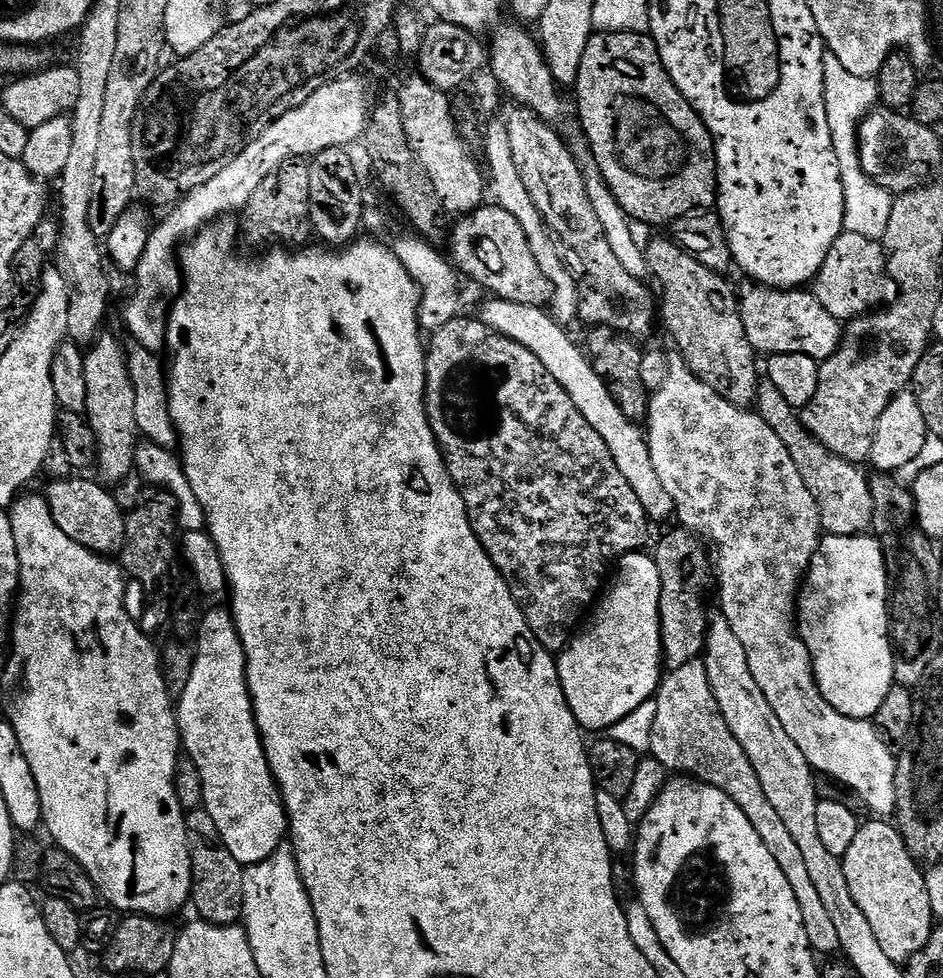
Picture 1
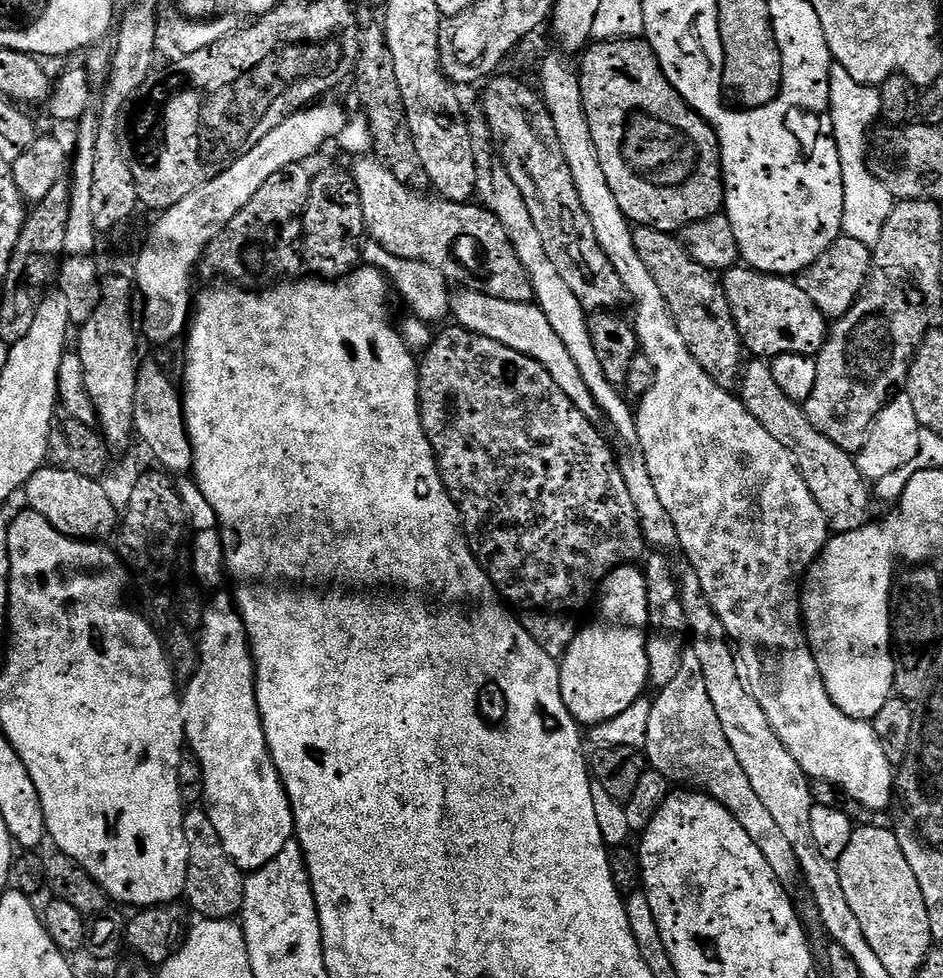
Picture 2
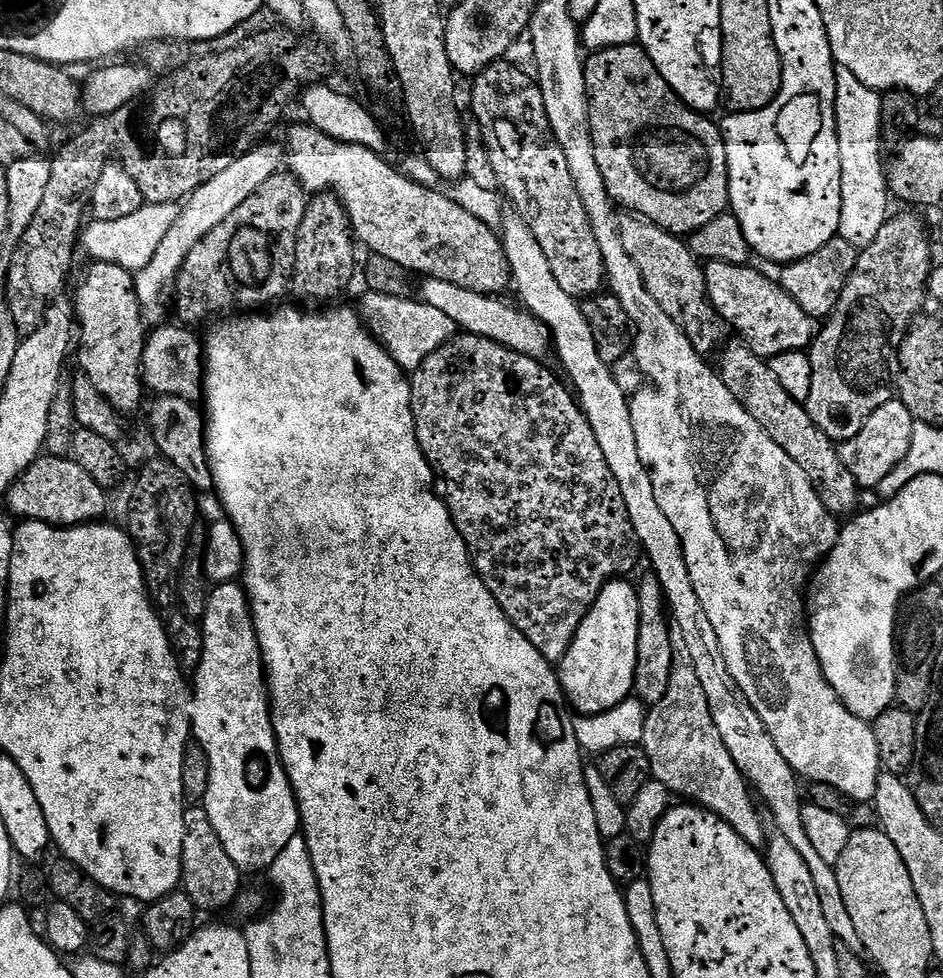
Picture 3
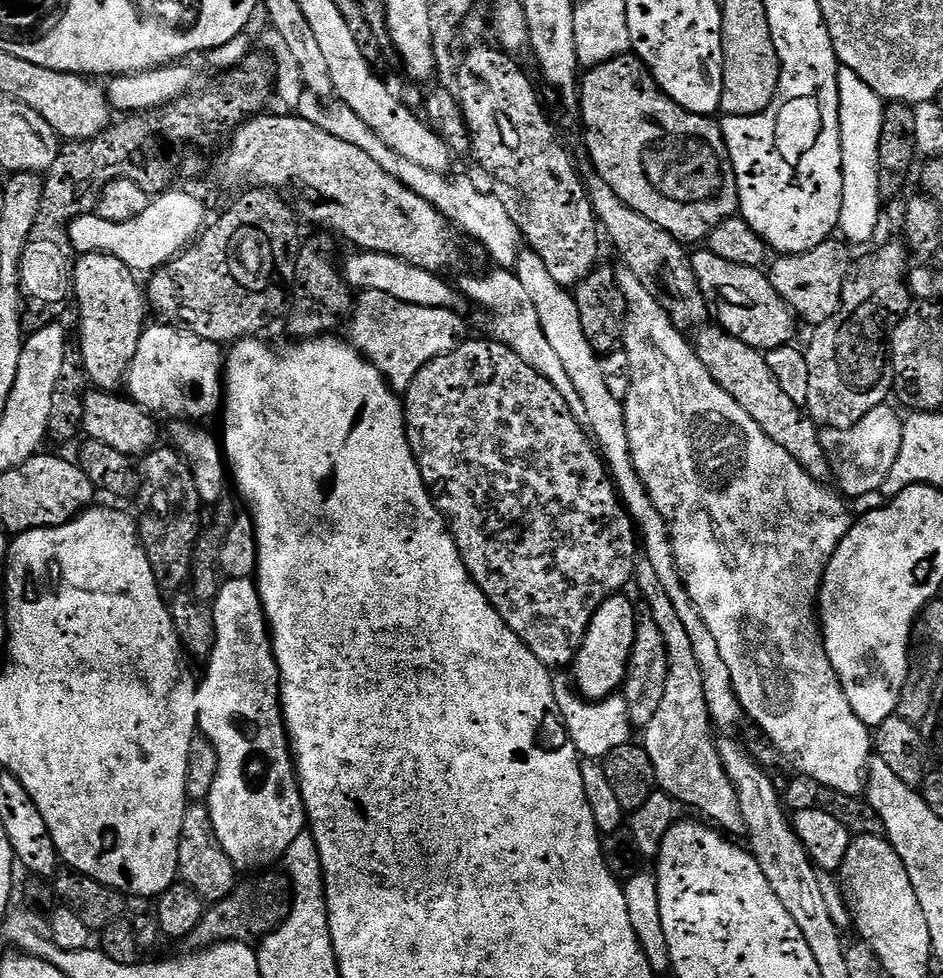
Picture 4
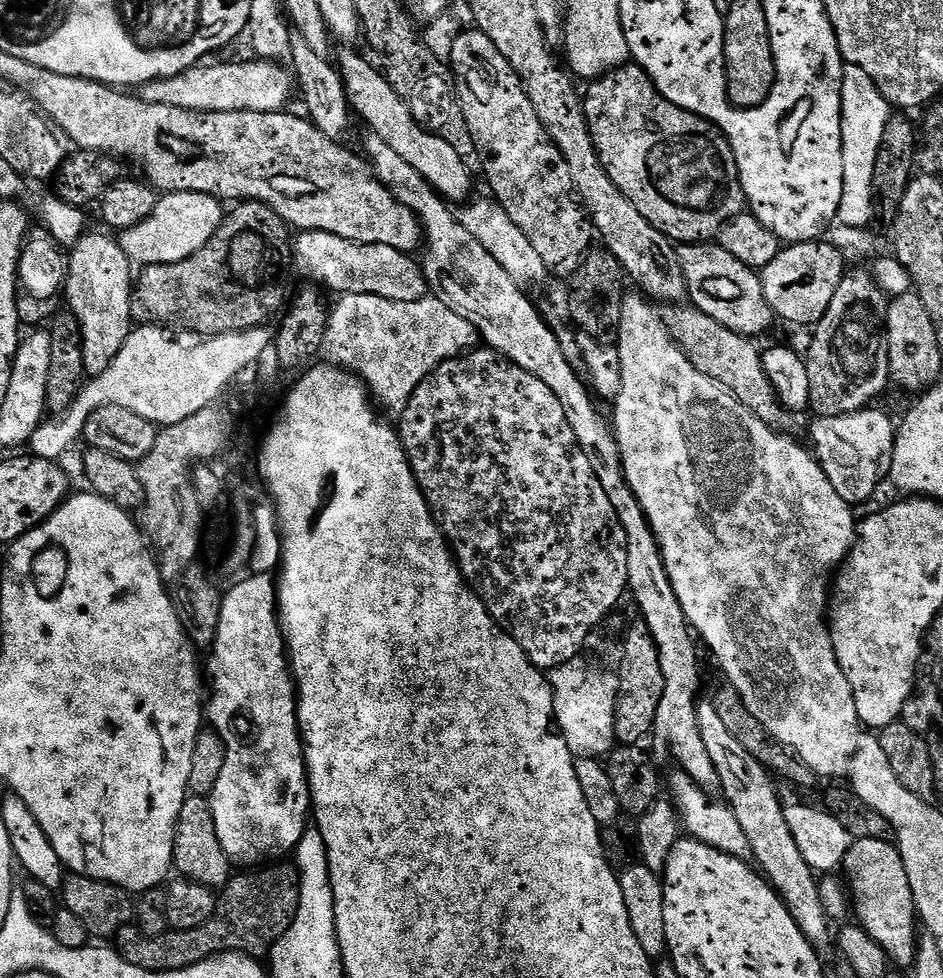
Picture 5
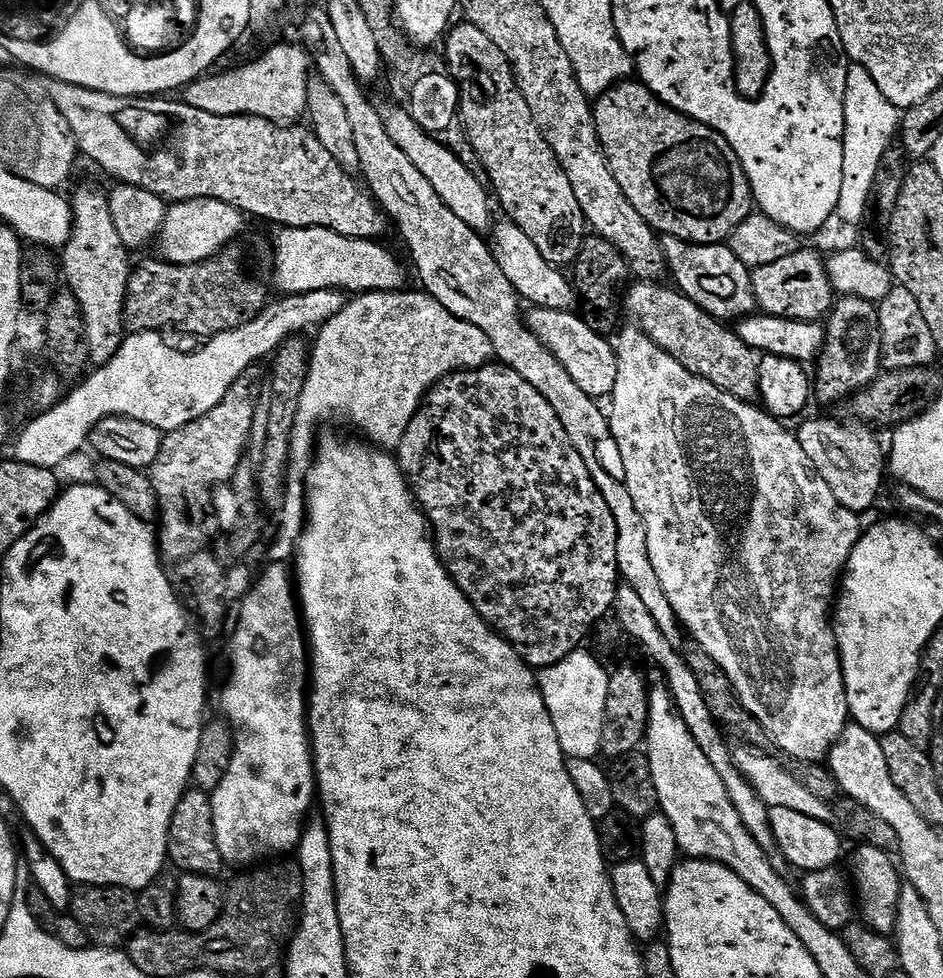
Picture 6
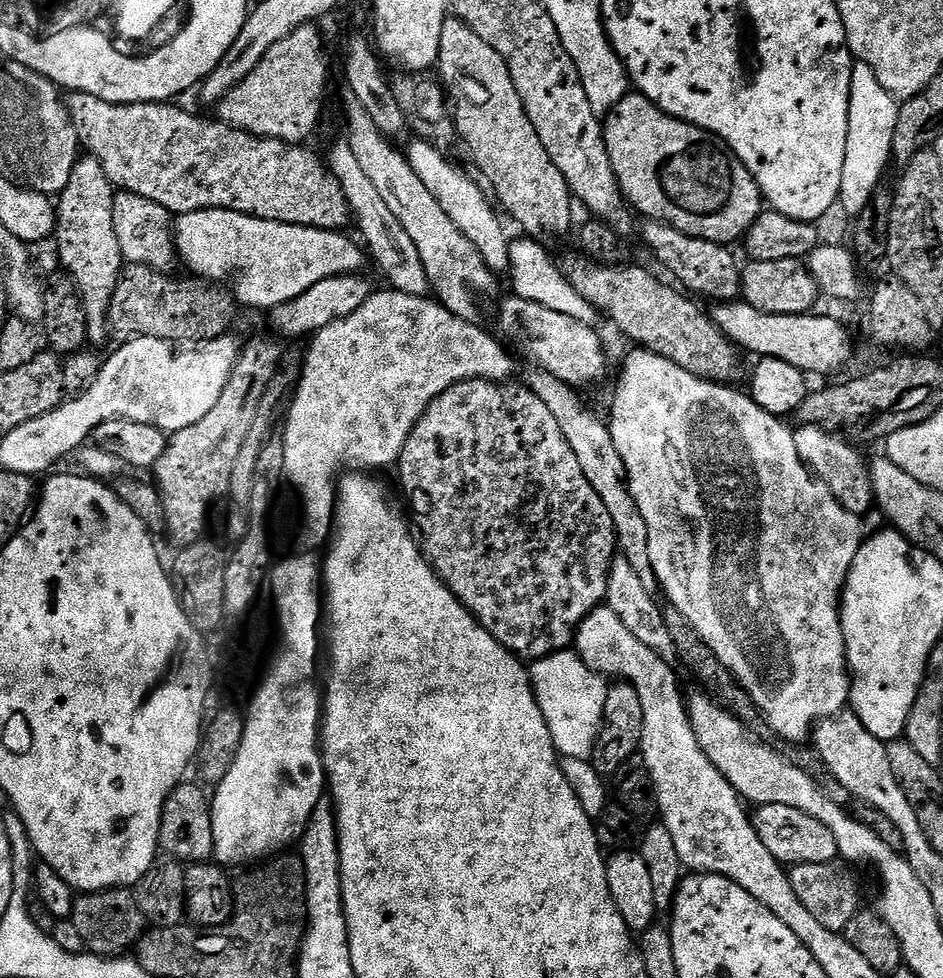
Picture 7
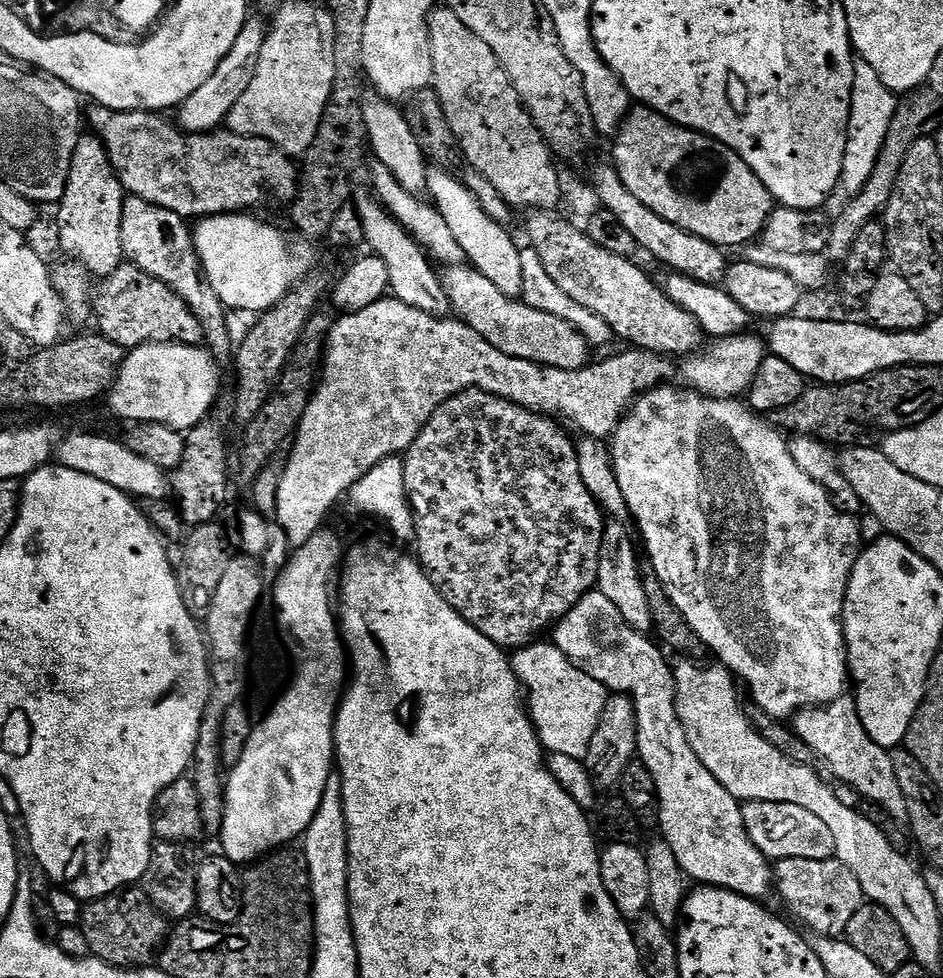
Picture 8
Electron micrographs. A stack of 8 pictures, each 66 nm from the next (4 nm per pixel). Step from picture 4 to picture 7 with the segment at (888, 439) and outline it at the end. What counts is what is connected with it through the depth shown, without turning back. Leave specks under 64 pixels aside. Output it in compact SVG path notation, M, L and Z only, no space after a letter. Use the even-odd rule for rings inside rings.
M800 424L793 431L794 446L798 446L798 454L802 462L819 476L823 484L838 498L838 502L854 515L867 517L868 511L873 511L874 497L872 495L872 478L869 465L864 464L864 456L855 443L840 439L818 426ZM860 451L860 452L859 452Z

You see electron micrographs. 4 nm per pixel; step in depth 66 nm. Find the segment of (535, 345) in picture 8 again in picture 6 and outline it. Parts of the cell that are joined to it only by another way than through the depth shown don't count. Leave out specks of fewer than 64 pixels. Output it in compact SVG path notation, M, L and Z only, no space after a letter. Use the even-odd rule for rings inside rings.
M529 307L526 323L535 336L558 358L558 362L574 378L574 383L593 398L611 397L614 382L618 382L618 358L613 341L607 335L596 332L584 321L583 315L569 310L550 310L549 308Z

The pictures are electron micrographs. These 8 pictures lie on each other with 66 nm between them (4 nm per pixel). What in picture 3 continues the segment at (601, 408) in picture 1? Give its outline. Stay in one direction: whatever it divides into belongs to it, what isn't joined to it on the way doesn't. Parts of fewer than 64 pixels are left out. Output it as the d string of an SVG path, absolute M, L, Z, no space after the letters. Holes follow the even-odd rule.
M428 278L423 283L419 295L424 303L442 310L442 314L450 314L450 322L454 322L461 333L493 340L518 354L532 356L539 361L543 361L544 355L550 352L552 338L548 327L523 307L511 308L510 305L503 304L495 295L483 296L481 292L454 286L454 282Z

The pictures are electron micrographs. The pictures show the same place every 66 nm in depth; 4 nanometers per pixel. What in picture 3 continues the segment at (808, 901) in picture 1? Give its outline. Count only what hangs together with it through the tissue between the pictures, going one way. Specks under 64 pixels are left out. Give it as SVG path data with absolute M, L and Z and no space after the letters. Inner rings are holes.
M677 631L672 632L672 673L666 686L666 698L651 705L642 747L650 758L654 779L662 782L669 793L676 795L677 792L680 798L687 797L722 818L750 847L760 850L767 845L770 832L764 829L753 789L738 770L730 750L726 750L726 742L722 742L714 718L710 718L706 690L702 690L702 682L698 682L698 674L694 674L694 661L686 650L686 642L682 642L682 634Z

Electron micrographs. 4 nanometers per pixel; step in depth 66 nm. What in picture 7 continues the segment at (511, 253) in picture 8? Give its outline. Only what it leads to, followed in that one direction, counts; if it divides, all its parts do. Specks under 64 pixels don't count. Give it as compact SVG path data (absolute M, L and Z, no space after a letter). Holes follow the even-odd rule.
M412 138L408 148L406 147L406 155L414 174L418 174L418 178L422 178L422 186L426 186L426 190L430 190L434 198L438 198L438 206L446 210L450 222L454 222L454 226L458 226L458 230L462 230L462 234L466 234L466 238L470 238L470 242L478 246L478 254L486 258L486 266L490 266L494 273L507 273L510 269L510 236L504 233L501 213L494 207L489 193L483 192L479 183L475 179L472 181L462 169L455 168L444 157L447 155L435 148L429 140Z

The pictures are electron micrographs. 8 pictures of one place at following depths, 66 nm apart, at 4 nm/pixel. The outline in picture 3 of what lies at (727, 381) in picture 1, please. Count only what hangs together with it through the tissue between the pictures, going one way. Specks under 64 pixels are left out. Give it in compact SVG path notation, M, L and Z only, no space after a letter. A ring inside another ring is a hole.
M625 215L620 221L620 233L626 254L634 258L634 266L638 266L646 288L654 294L654 300L660 302L666 314L670 314L672 321L686 334L690 346L694 346L701 356L711 357L711 352L715 353L725 343L724 335L729 335L730 329L708 300L708 286L701 261L696 259L681 237L671 236L641 216Z

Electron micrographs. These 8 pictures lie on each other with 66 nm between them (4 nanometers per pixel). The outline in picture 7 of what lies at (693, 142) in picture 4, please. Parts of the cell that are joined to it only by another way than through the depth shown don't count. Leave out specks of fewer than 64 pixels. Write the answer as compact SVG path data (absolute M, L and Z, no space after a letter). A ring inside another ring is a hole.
M629 91L622 102L608 113L603 126L606 150L610 154L610 166L614 166L620 195L637 213L640 211L644 215L645 221L656 220L660 224L674 226L674 230L682 230L682 234L687 236L732 246L735 240L736 243L743 241L750 226L754 226L761 212L765 211L766 201L758 182L725 140L704 128L666 114L639 92Z

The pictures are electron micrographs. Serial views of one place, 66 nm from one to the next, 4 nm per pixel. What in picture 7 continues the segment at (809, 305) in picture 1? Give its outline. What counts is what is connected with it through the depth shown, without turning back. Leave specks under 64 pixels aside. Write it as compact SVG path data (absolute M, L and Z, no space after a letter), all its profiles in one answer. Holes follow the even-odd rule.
M656 220L647 221L643 226L649 250L685 284L683 287L693 297L705 296L711 302L732 302L741 295L742 268L739 263L736 265L735 258L728 253L731 251L725 245L687 236L682 234L682 230L674 230L674 226L666 226Z

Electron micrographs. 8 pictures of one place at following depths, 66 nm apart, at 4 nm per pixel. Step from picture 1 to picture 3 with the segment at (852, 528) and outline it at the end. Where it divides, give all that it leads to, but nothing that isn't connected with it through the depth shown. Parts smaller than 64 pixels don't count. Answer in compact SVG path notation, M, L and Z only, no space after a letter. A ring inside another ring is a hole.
M729 343L719 353L721 356L718 374L726 390L734 394L737 402L748 411L750 418L754 418L754 422L762 426L762 430L766 430L766 434L770 434L770 438L774 438L774 442L778 442L778 446L782 446L782 450L786 450L786 454L790 454L790 458L794 458L794 462L802 466L802 470L810 478L817 494L832 511L833 516L851 517L857 511L856 503L860 500L862 489L856 483L854 474L850 474L850 470L842 462L837 441L829 438L817 426L801 401L786 394L786 389L778 382L771 363L765 357L754 354L745 348L743 343L735 343L732 345Z

